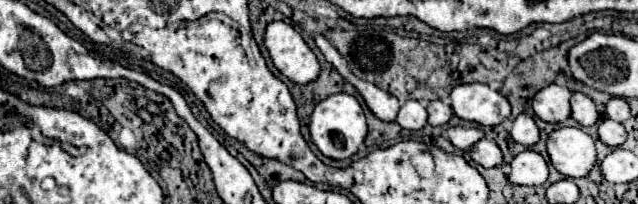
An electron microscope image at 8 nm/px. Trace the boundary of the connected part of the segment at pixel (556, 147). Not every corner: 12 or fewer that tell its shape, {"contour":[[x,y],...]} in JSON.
{"contour":[[554,129],[546,139],[564,177],[584,177],[596,163],[590,135]]}

